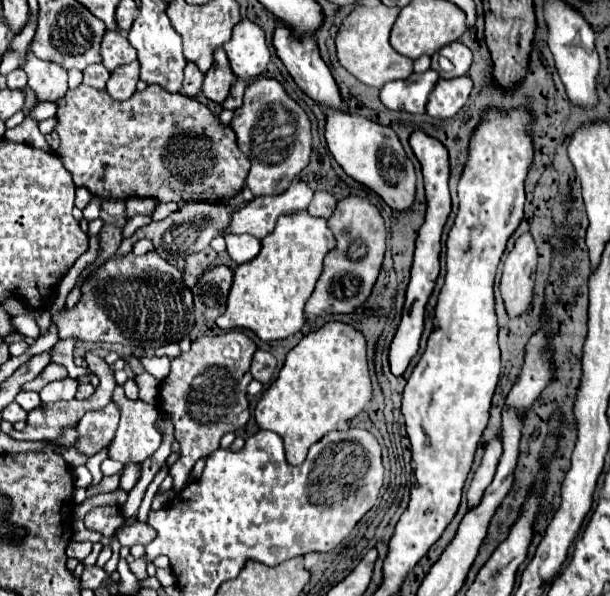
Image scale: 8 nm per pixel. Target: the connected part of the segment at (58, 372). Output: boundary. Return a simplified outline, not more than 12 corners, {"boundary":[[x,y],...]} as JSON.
{"boundary":[[51,362],[23,390],[39,392],[45,384],[67,378],[65,366]]}

